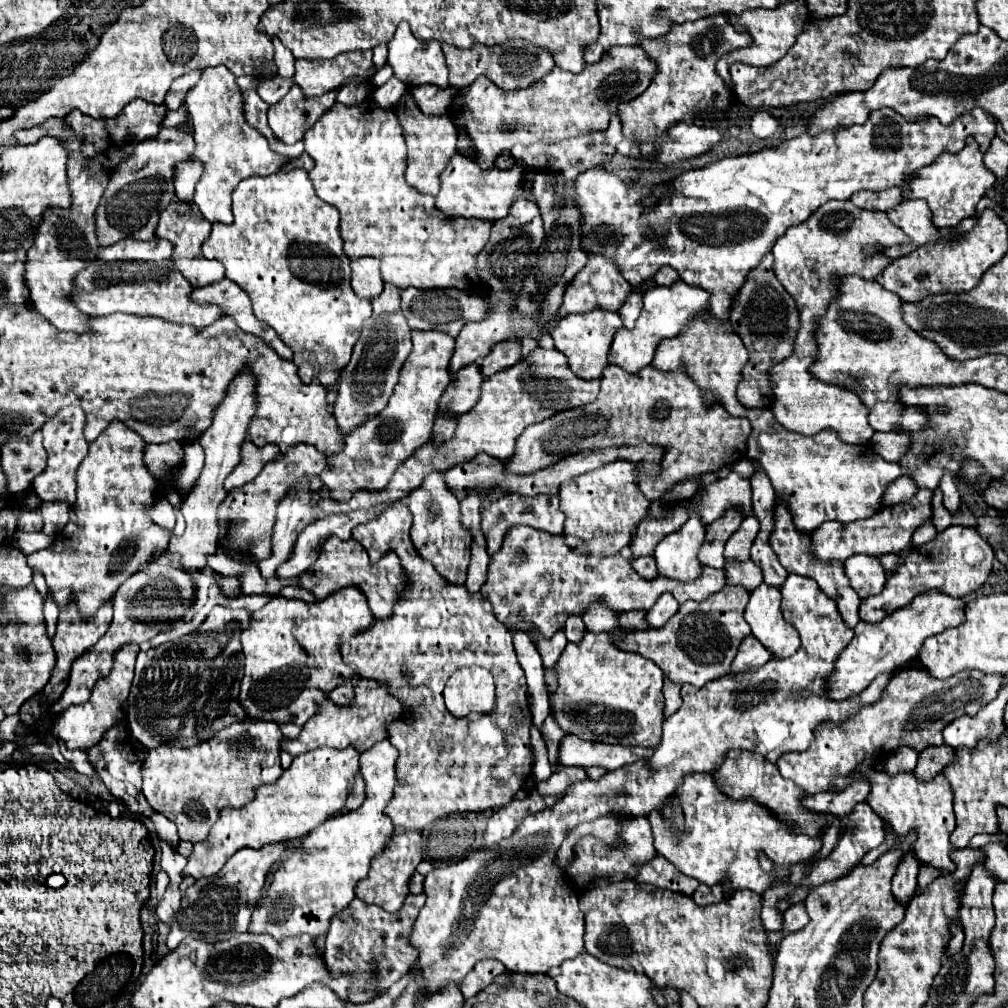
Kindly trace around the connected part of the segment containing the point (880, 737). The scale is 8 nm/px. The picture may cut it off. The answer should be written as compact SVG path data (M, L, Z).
M903 669L889 683L881 701L861 707L857 715L841 725L823 723L817 727L809 749L783 755L777 761L779 773L813 795L827 791L837 777L849 775L865 759L885 755L897 749L897 745L907 745L915 751L923 751L929 745L943 745L943 729L961 715L977 715L997 697L1003 681L1005 675L1001 673L961 671L949 679L933 679L925 669Z

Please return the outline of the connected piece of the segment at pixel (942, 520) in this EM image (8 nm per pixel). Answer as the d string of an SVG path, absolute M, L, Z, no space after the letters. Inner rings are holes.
M939 488L933 490L932 498L932 523L940 533L952 524L950 512L942 504L942 492Z

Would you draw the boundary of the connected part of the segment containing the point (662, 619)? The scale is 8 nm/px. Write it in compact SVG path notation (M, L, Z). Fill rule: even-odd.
M671 593L661 595L661 599L645 615L645 621L647 621L649 629L661 629L677 613L677 609L679 609L679 603Z

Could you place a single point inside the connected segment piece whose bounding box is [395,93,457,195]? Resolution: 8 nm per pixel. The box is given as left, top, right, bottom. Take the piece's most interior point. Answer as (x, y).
(430, 141)

